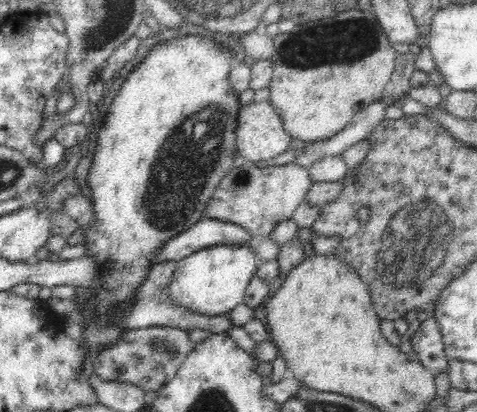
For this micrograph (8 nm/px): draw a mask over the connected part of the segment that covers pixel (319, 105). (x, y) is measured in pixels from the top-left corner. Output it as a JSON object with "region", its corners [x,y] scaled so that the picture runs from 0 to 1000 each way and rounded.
{"region":[[[732,22],[725,27],[709,27],[704,34],[696,34],[696,39],[688,41],[690,44],[667,51],[654,51],[650,58],[625,58],[616,63],[608,78],[600,78],[600,83],[583,80],[581,87],[572,92],[572,192],[564,209],[566,235],[562,245],[579,262],[604,325],[610,325],[616,337],[639,340],[650,347],[700,330],[700,325],[713,320],[713,316],[742,286],[744,277],[763,267],[778,248],[792,245],[801,218],[805,218],[805,211],[820,192],[820,180],[826,175],[830,155],[832,129],[826,114],[818,109],[820,104],[797,66],[782,24]]]}

